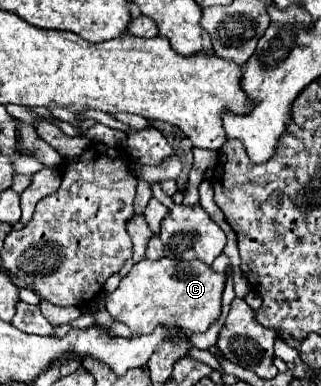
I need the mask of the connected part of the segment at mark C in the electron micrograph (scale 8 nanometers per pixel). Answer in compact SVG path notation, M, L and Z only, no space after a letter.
M163 257L159 261L143 259L121 279L119 287L105 297L105 309L111 317L131 329L133 335L147 335L163 323L181 327L187 333L203 333L221 313L221 295L225 273L215 273L201 261L175 261Z

